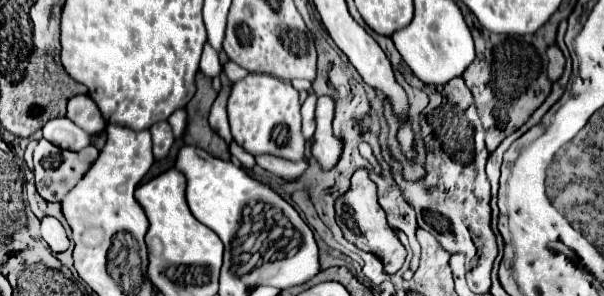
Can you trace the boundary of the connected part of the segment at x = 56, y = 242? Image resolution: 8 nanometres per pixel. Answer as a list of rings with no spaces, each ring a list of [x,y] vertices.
[[[44,217],[42,219],[42,239],[48,243],[48,247],[54,253],[66,251],[70,247],[68,233],[64,231],[62,223],[58,219],[54,219],[54,217]]]

